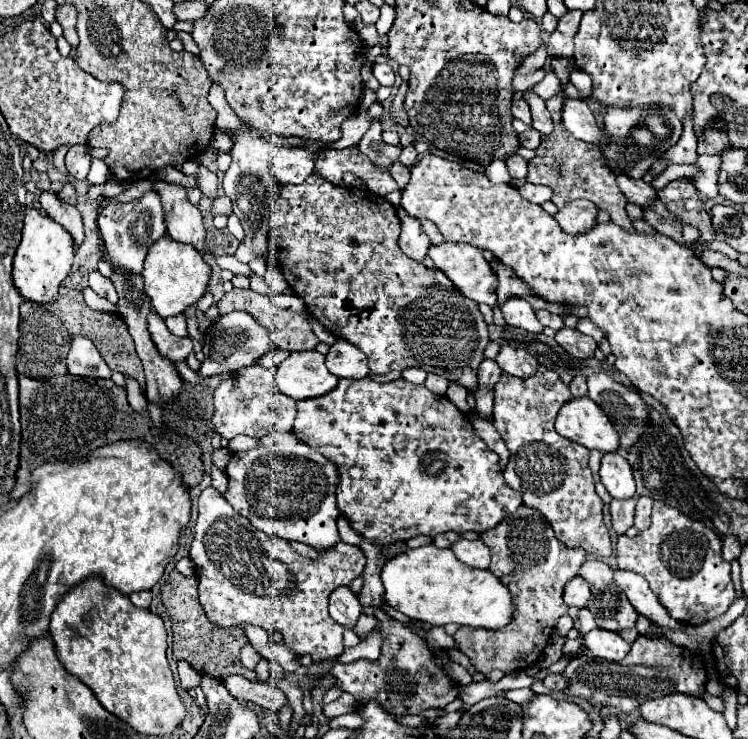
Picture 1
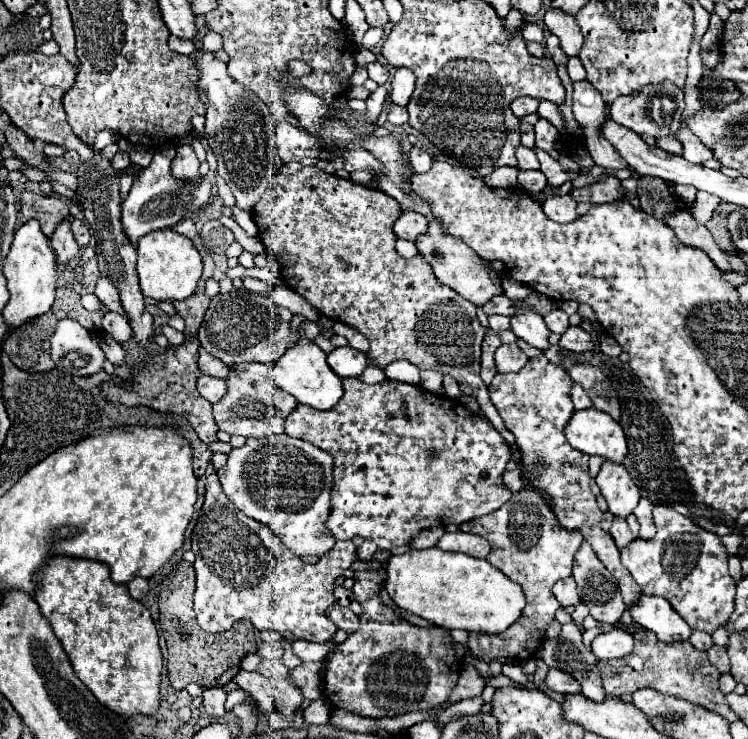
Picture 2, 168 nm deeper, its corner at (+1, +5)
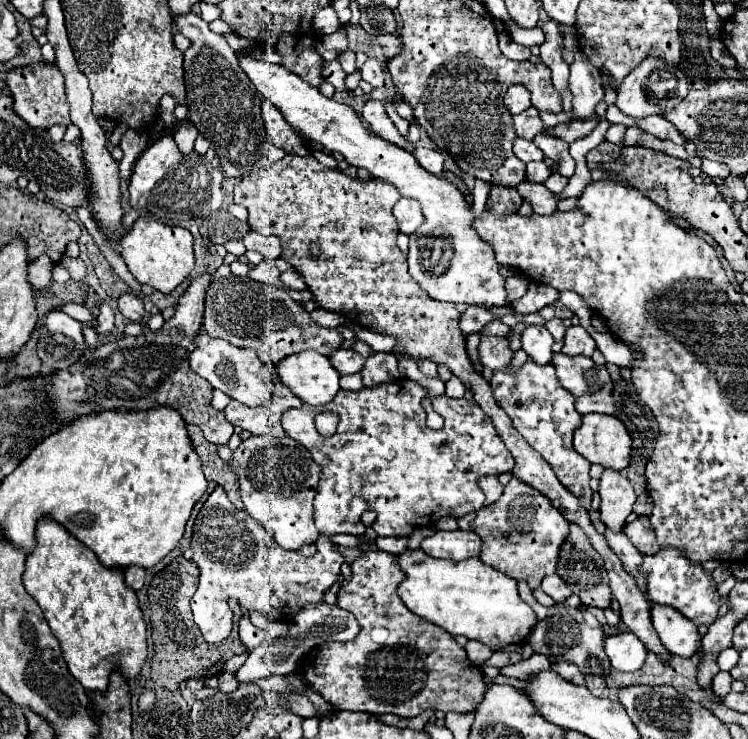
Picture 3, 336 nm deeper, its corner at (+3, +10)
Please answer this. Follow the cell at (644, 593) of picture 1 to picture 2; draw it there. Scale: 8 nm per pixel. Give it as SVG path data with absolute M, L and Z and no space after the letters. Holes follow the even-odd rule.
M642 594L638 602L630 606L630 614L634 622L646 630L652 630L666 644L684 642L692 634L692 628L676 614L676 610L672 610L670 602L660 596Z

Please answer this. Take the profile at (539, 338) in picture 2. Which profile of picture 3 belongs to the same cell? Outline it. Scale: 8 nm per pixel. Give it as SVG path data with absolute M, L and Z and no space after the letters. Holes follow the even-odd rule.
M528 325L522 331L520 341L522 341L522 349L528 353L530 359L534 359L536 363L550 363L554 337L550 337L544 325Z

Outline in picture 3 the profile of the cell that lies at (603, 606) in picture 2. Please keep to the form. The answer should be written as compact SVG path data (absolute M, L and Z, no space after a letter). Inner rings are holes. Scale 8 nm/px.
M570 525L570 535L562 545L562 553L560 553L560 563L558 563L558 571L556 571L572 589L572 593L576 593L582 603L592 605L592 607L600 607L600 609L608 609L612 603L612 593L610 593L610 585L606 583L606 569L604 569L604 559L594 551L594 547L590 545L586 533L582 529L578 529L576 525Z

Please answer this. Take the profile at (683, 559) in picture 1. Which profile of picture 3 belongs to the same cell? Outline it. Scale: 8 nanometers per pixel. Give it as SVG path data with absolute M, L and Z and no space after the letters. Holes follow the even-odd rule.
M660 547L654 555L642 555L640 573L646 579L646 595L652 603L670 605L676 611L680 611L684 617L688 617L696 627L706 625L710 627L718 617L720 597L718 597L718 583L712 579L712 571L706 571L702 563L690 561L682 549L676 547Z

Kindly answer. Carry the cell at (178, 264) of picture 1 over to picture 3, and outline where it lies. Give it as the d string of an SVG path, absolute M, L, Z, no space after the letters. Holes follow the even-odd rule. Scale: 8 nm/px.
M140 217L138 223L120 239L118 247L130 273L160 293L172 293L194 269L194 237L188 229L164 225L152 217Z

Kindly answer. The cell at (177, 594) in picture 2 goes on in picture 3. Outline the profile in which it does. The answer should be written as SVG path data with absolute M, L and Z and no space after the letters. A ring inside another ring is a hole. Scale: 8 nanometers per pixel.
M176 557L168 567L158 571L148 587L148 599L150 599L150 611L152 611L152 639L154 639L154 659L152 659L152 679L156 685L176 691L178 685L190 677L208 679L218 677L224 669L224 663L246 651L244 643L238 639L238 623L242 619L240 605L235 599L229 599L228 604L234 613L232 633L230 639L224 639L222 643L206 643L202 633L192 621L190 613L190 599L198 587L198 567L194 561Z

